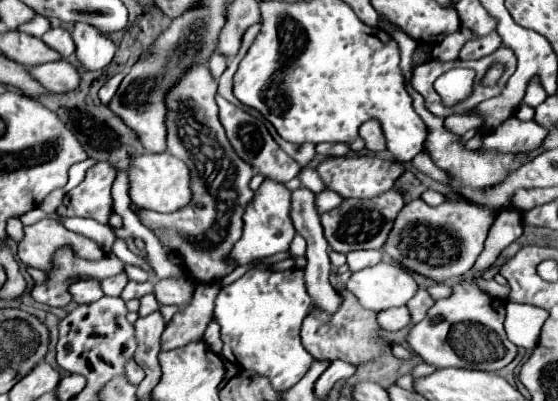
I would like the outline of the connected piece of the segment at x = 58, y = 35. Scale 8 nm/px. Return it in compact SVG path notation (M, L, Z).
M51 28L49 32L45 32L41 36L41 40L51 46L51 50L55 50L57 54L63 54L63 60L67 60L73 52L75 52L75 44L73 44L73 38L67 30L61 30L61 28Z

